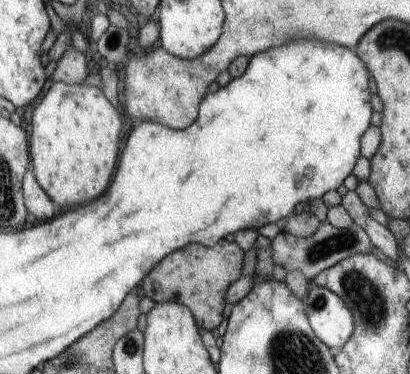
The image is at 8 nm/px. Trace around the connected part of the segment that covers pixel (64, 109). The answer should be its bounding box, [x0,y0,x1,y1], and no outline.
[30,82,123,207]

